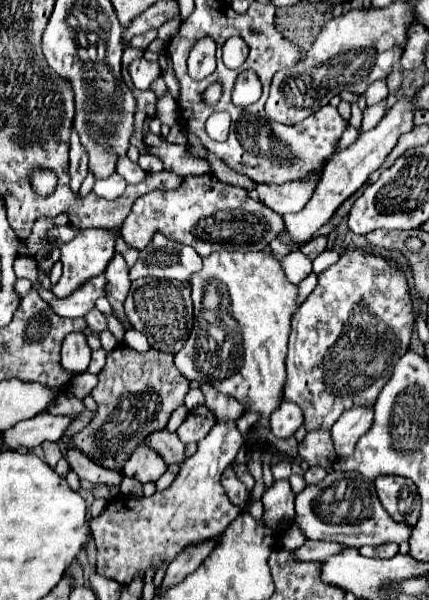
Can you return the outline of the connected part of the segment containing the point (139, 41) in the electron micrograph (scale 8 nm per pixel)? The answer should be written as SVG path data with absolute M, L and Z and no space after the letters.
M151 29L144 34L137 34L137 36L133 36L127 44L131 46L131 48L139 48L139 50L145 50L147 46L149 46L149 42L153 42L157 37L157 30Z

